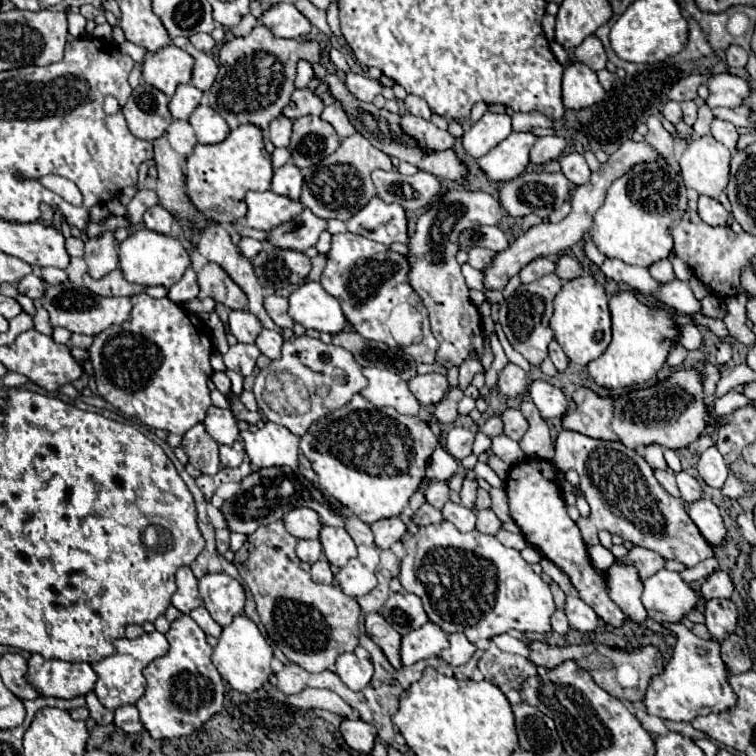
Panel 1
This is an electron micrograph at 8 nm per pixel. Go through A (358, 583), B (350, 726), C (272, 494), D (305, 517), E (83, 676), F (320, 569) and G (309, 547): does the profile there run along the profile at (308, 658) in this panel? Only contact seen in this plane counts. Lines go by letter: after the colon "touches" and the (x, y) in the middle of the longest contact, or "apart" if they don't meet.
A: touches (344, 592)
B: apart
C: touches (264, 525)
D: touches (288, 531)
E: apart
F: touches (317, 582)
G: touches (295, 551)

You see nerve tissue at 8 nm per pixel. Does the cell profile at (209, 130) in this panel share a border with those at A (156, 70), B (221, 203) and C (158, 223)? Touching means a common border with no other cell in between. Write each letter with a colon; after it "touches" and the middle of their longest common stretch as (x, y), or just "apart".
A: apart
B: touches (217, 142)
C: apart

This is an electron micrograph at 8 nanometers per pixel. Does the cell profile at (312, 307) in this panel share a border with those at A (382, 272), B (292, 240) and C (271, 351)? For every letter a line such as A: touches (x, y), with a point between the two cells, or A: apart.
A: touches (336, 300)
B: apart
C: apart

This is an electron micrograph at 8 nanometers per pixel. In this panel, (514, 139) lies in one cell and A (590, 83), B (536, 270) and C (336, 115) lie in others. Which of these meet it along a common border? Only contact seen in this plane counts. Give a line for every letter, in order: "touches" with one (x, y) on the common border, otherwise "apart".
A: apart
B: apart
C: apart

